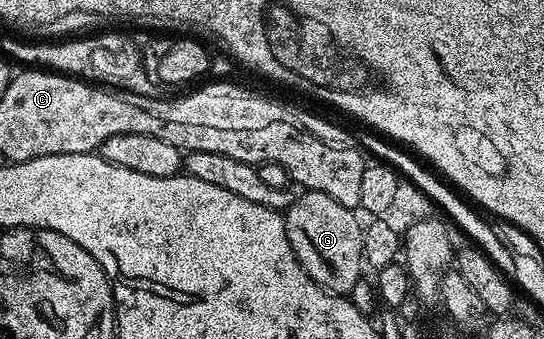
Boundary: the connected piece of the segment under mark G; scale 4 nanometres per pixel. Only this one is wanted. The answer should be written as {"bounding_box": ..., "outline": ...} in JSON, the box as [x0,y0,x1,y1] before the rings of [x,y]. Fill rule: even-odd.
{"bounding_box":[283,190,364,294],"outline":[[[305,190],[300,195],[294,199],[293,205],[283,212],[291,250],[296,254],[303,270],[307,270],[307,274],[319,287],[334,294],[349,294],[352,287],[363,278],[361,268],[363,269],[364,234],[362,222],[360,224],[357,221],[358,213],[343,206],[343,202],[335,202],[331,194]]]}

